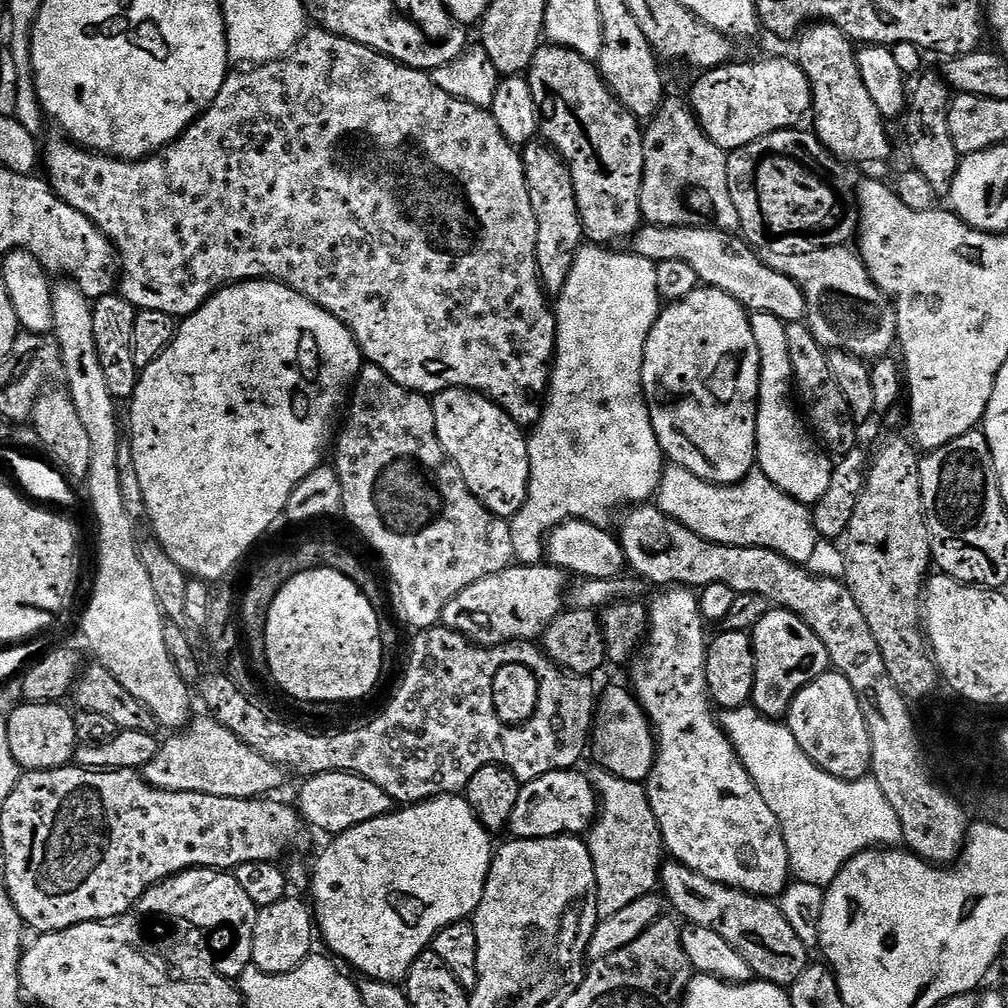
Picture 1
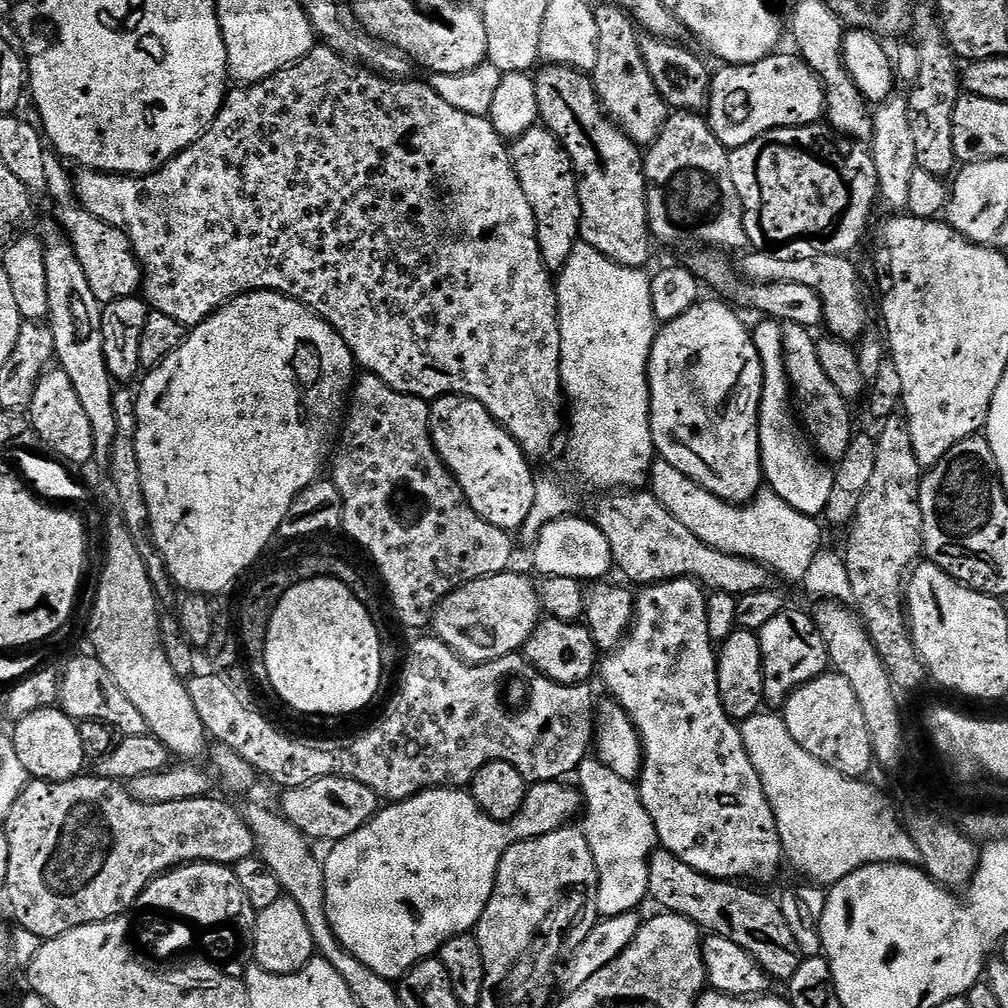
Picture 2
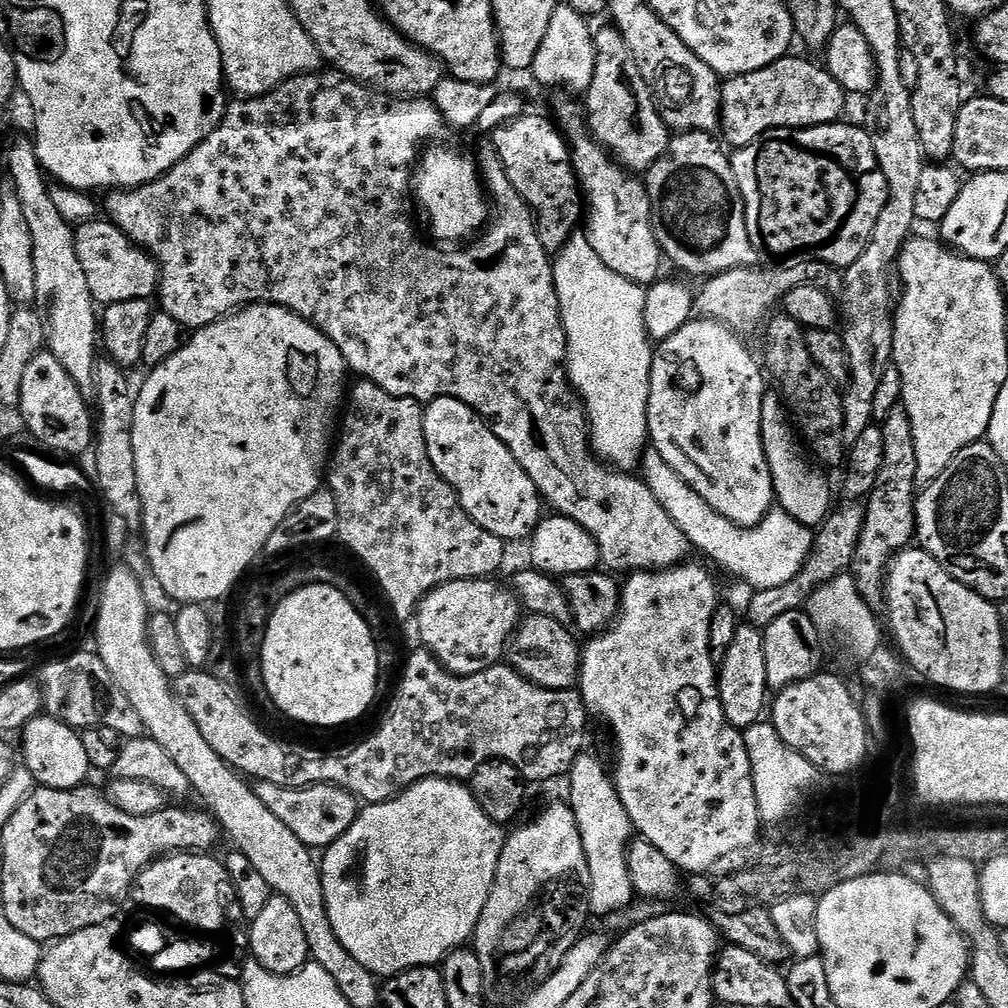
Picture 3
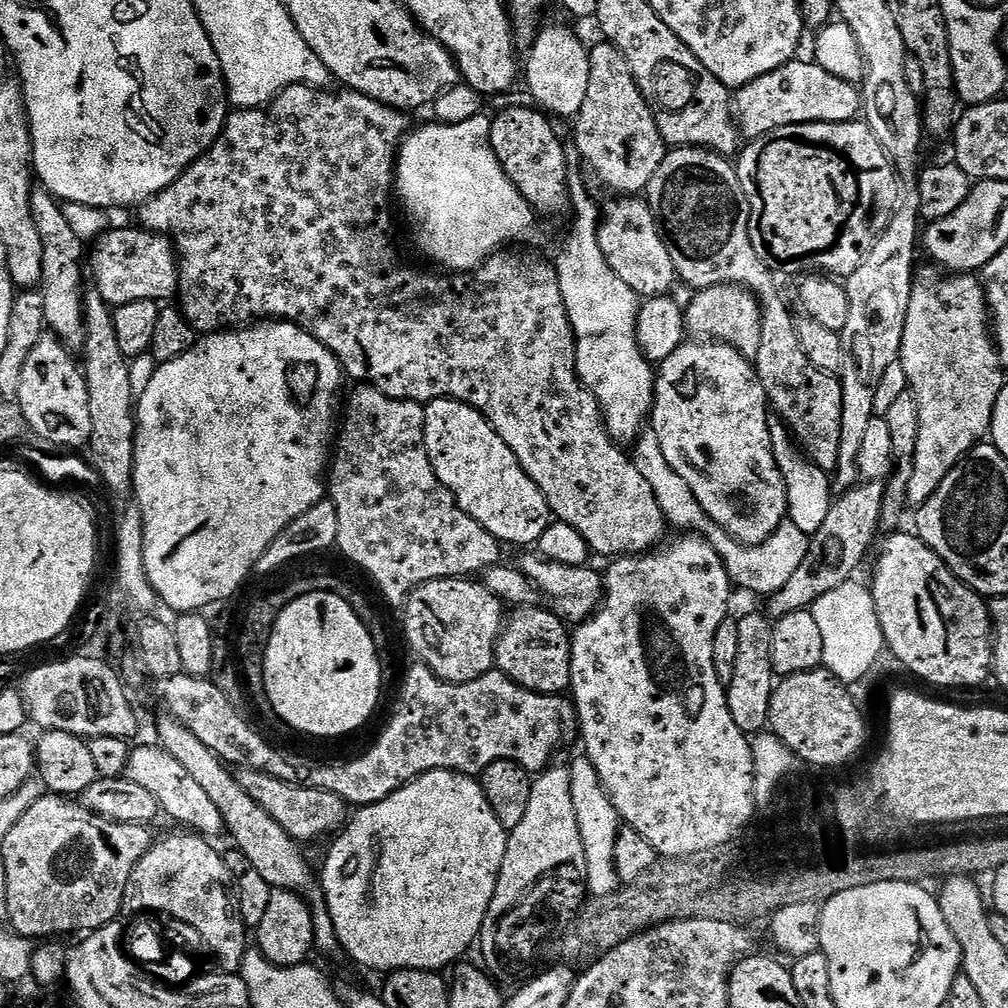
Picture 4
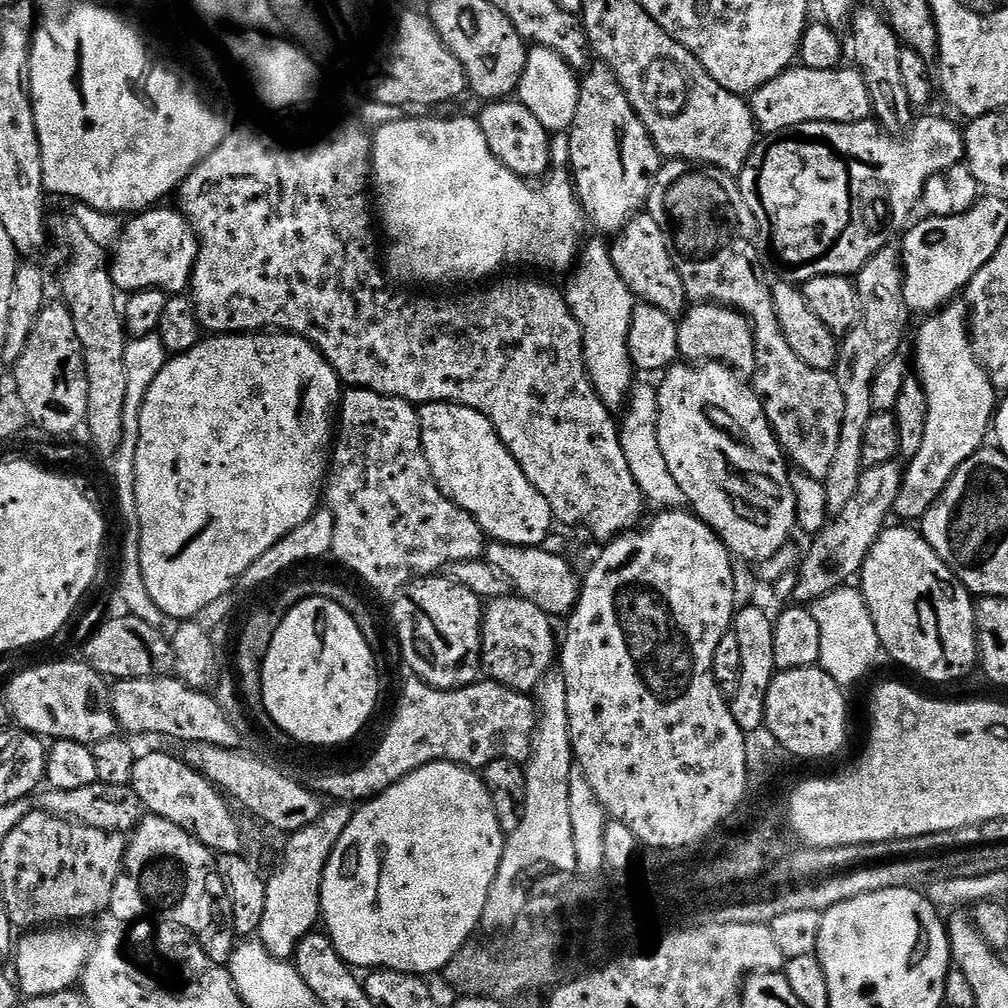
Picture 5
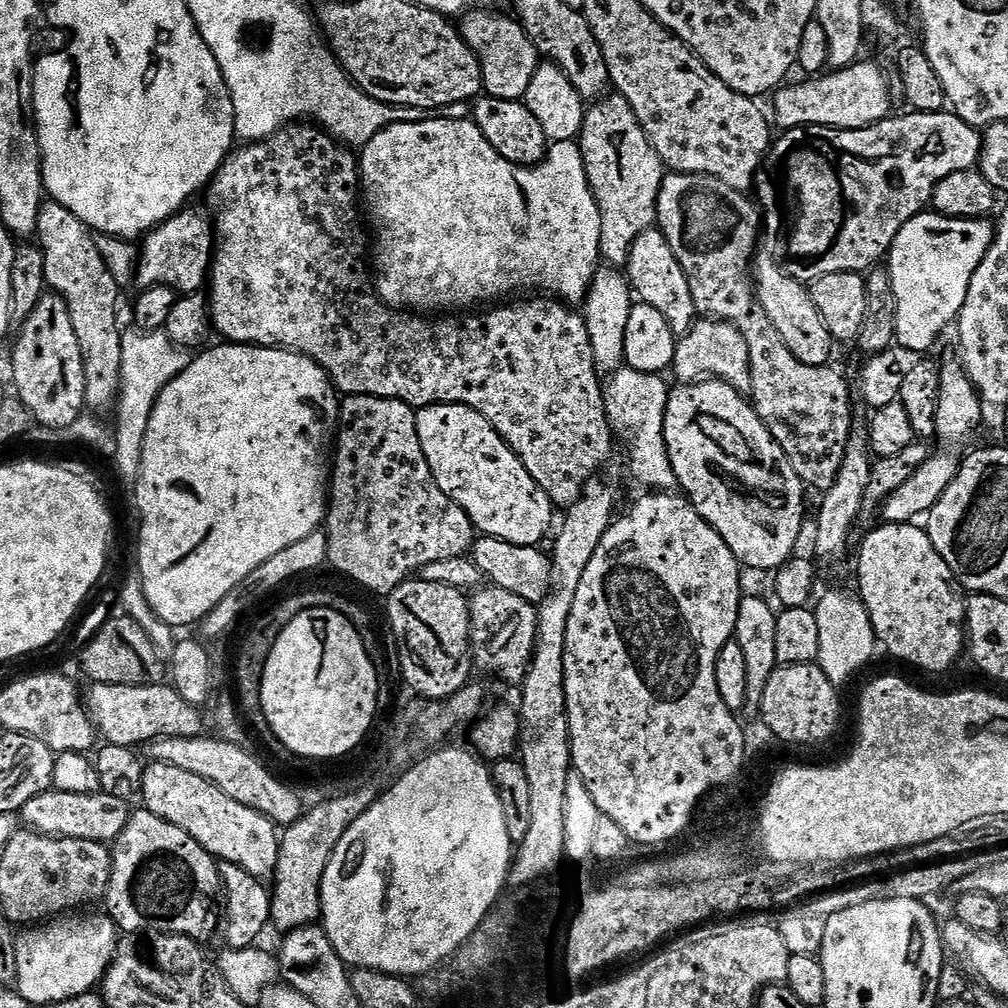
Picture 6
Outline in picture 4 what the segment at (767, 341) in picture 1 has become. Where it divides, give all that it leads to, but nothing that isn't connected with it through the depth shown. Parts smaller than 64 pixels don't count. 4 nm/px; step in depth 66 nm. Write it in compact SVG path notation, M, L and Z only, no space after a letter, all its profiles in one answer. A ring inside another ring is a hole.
M772 414L768 417L770 442L774 460L778 462L778 470L782 470L782 478L786 482L788 494L787 519L802 530L802 534L812 537L822 522L826 522L826 514L830 514L830 506L834 499L834 484L829 473L823 472L817 464L804 455L799 444L796 443L791 432L788 431L784 421L779 416Z

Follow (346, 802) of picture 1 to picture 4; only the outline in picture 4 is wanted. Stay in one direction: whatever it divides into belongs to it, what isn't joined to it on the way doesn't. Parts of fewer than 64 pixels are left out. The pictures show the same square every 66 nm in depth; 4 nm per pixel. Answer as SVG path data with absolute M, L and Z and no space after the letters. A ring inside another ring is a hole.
M241 771L238 776L242 790L286 830L293 840L305 842L304 840L316 840L319 836L331 837L339 833L345 827L346 821L350 816L349 805L344 803L338 794L326 794L326 790L310 790L290 782L282 782L265 772Z

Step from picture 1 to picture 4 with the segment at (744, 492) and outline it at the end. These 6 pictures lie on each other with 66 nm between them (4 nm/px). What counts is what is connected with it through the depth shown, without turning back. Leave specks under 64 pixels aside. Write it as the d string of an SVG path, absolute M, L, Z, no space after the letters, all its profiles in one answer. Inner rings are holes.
M650 430L640 433L634 445L634 459L638 474L646 478L650 490L654 490L654 498L658 498L658 506L662 506L665 521L671 527L673 524L676 528L684 528L680 530L685 533L699 534L708 540L722 558L728 576L737 589L757 592L761 598L773 596L778 590L782 590L782 586L786 586L787 580L798 571L798 566L802 566L810 547L810 537L802 534L802 530L798 530L792 520L785 519L778 530L774 530L774 534L770 534L770 538L766 538L766 542L761 544L741 544L729 532L722 530L722 526L715 524L706 510L702 510L698 498L694 498L694 490L690 490L690 486L676 473L674 466L666 462L666 454L662 454L662 445L658 443L658 434Z

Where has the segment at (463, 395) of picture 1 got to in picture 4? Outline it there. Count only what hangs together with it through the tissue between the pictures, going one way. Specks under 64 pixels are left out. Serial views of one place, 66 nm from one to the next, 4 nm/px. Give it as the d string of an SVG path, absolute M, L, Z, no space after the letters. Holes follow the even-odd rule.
M430 400L424 404L424 441L426 442L426 450L430 462L434 466L434 474L438 474L440 481L450 489L456 496L458 506L462 506L462 510L466 510L466 514L470 514L470 518L477 520L483 528L490 534L494 534L496 539L508 544L530 544L535 545L542 538L543 532L553 523L554 517L552 511L548 509L546 498L542 494L542 490L538 490L538 486L526 474L526 470L522 470L522 466L518 462L518 458L510 450L510 446L506 446L506 442L502 442L502 438L492 429L492 424L487 420L477 408L470 407L469 404L463 404L457 400Z

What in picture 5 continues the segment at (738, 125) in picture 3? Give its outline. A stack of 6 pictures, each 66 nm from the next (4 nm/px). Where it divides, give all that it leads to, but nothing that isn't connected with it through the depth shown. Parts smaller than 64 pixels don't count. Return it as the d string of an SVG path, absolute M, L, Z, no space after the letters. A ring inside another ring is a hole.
M793 66L778 74L778 78L766 82L766 86L750 96L752 113L759 131L775 134L815 120L854 124L869 119L873 115L870 90L864 81L863 71L852 68L841 66L830 70L810 70L803 66Z

